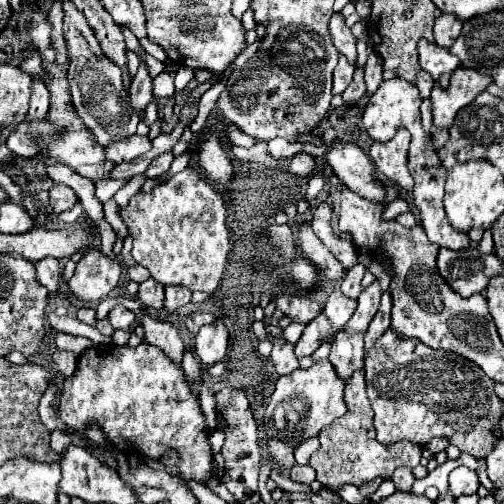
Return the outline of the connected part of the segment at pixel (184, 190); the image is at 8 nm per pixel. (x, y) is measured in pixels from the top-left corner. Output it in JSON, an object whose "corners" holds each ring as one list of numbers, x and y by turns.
{"corners":[[186,167,182,173,156,185,152,191,136,193,118,213,134,237,132,259,150,269,156,281,162,285,184,285,190,291,204,291,208,295,214,293,228,261,230,233,226,229,224,199,198,169]]}

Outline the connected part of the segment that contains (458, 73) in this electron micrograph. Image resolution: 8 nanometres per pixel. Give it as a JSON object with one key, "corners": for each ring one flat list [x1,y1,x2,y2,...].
{"corners":[[458,67,450,77,450,87,442,89,438,83,432,89,432,115,436,127,450,127,456,113,474,101,474,97,492,83,492,77,474,69]]}

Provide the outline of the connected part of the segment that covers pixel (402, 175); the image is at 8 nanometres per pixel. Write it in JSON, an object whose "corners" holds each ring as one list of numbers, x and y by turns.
{"corners":[[400,129,400,133,396,133,396,137,392,141,388,141,388,145,380,145,378,141,372,143,368,153,374,159,380,175,394,181,398,187,402,187,406,191,412,189,412,177,406,167,406,163,408,163,408,133,404,133,404,129]]}

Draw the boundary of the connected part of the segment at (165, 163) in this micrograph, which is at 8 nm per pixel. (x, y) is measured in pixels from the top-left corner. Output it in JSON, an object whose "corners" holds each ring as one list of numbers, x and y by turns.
{"corners":[[168,151,168,153,162,153,160,157,156,157,152,163,150,163,150,167,146,169,146,177,150,179,150,177,158,177,158,175,162,175,162,173,166,173,168,169,170,169,170,163,174,161,174,153,172,151]]}

